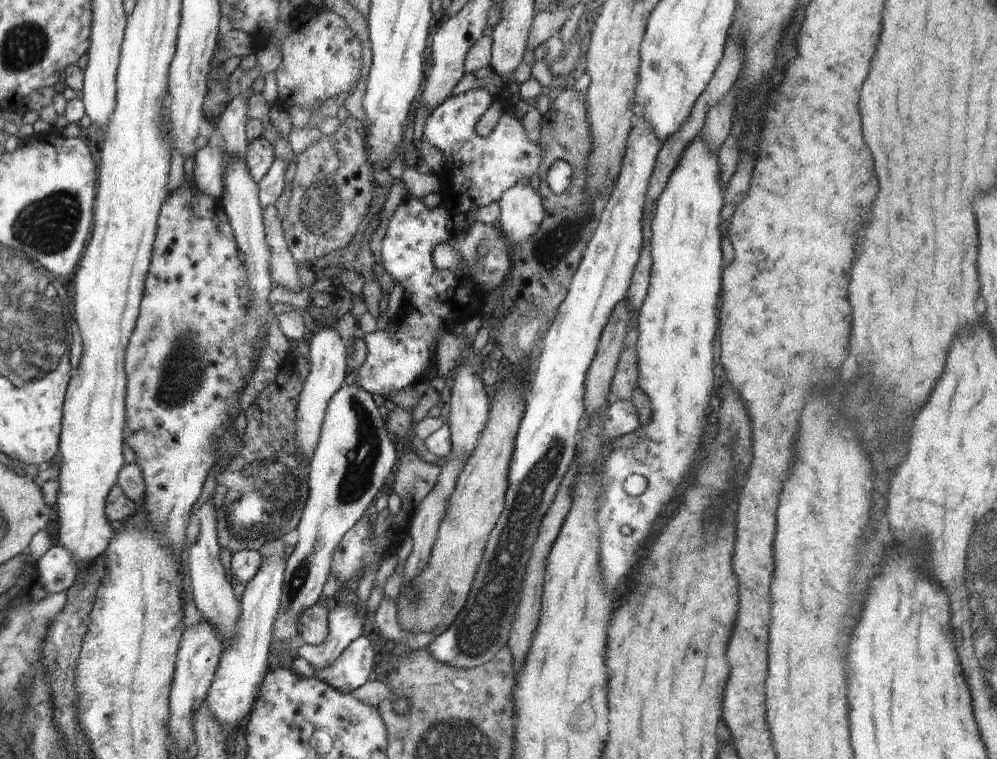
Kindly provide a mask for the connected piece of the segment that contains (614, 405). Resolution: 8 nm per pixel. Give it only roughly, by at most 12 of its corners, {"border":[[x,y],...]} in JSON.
{"border":[[613,400],[604,412],[602,438],[640,428],[631,400]]}

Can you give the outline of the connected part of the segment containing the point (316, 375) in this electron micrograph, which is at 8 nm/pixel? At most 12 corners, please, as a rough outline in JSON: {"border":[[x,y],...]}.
{"border":[[331,326],[309,342],[310,373],[296,405],[308,464],[330,398],[345,384],[345,342]]}

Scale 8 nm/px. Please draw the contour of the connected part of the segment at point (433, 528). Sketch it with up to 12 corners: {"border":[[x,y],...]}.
{"border":[[466,458],[441,463],[434,490],[409,526],[414,544],[404,568],[408,584],[428,564],[446,502]]}

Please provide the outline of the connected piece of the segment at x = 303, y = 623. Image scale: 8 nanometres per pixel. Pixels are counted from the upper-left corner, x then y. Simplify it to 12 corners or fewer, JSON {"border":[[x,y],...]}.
{"border":[[312,604],[298,616],[300,642],[320,645],[328,634],[328,610]]}

